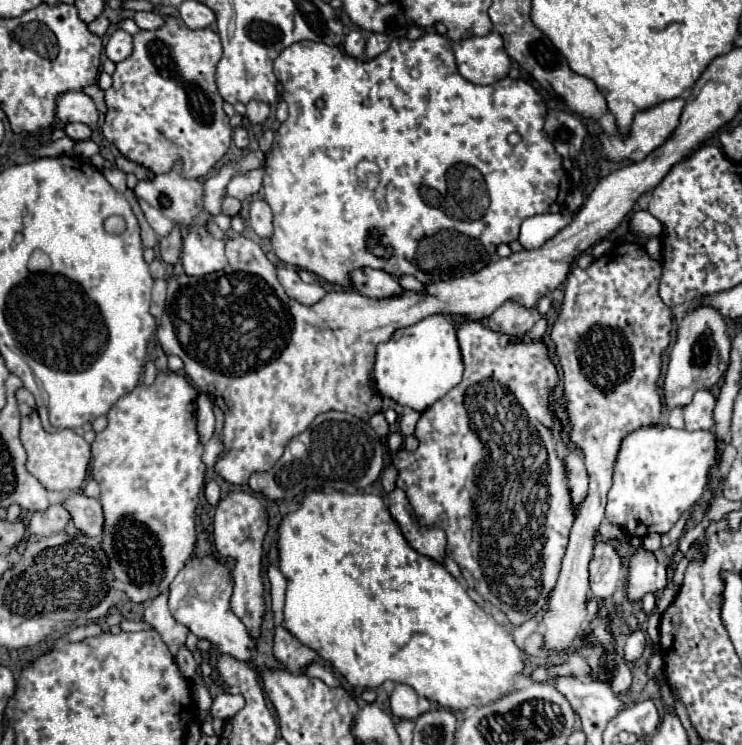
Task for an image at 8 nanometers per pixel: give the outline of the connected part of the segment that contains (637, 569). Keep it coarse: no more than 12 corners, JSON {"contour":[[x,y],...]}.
{"contour":[[647,550],[631,556],[627,596],[667,586],[667,568]]}

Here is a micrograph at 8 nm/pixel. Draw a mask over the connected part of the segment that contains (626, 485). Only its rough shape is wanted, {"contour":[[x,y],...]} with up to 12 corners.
{"contour":[[711,430],[625,436],[607,520],[665,534],[717,464]]}

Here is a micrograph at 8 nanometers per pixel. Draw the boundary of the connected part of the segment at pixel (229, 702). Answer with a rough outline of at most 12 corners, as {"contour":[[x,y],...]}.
{"contour":[[221,694],[213,700],[213,718],[227,720],[245,706],[237,694]]}

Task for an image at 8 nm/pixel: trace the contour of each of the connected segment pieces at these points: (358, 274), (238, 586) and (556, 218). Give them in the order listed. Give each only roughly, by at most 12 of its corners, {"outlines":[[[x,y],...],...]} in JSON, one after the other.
{"outlines":[[[361,268],[351,274],[357,292],[369,298],[401,296],[395,276]],[[247,490],[229,492],[213,542],[235,560],[231,610],[253,638],[263,604],[267,510]],[[567,210],[523,220],[519,242],[541,248],[571,222]]]}

